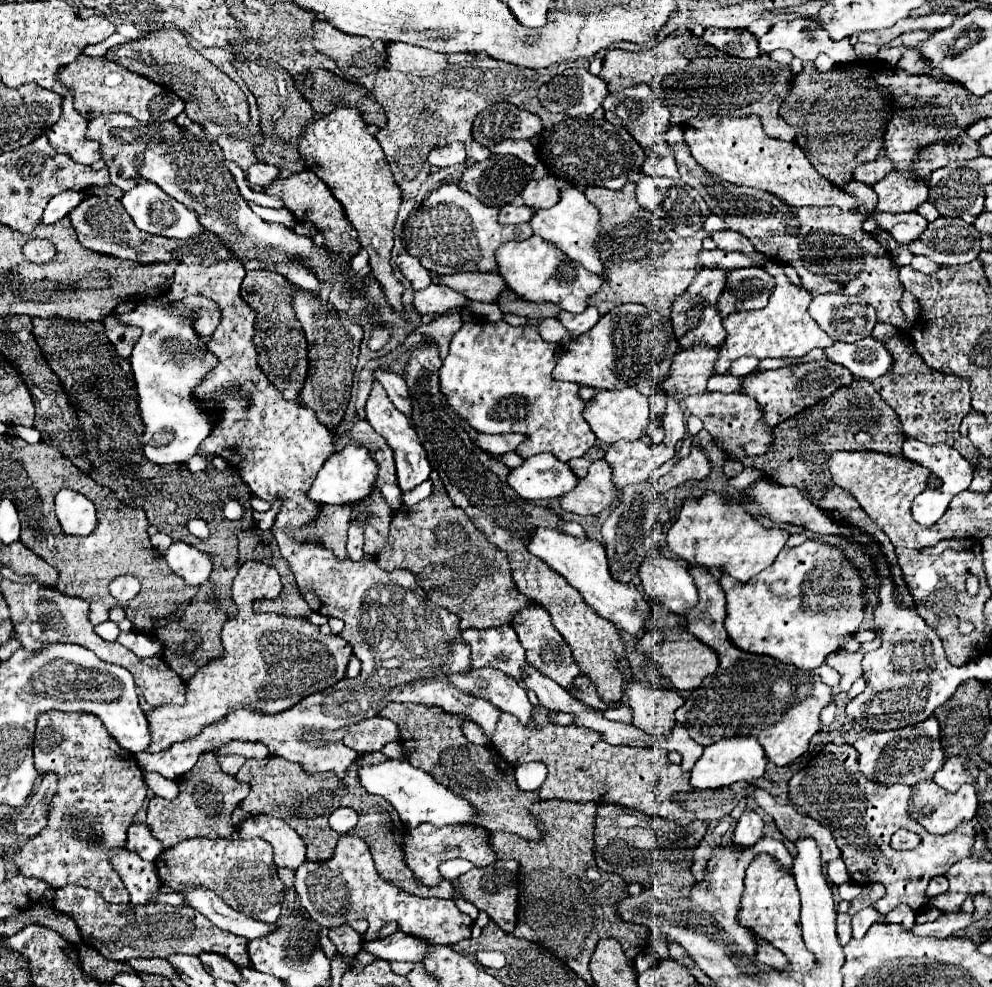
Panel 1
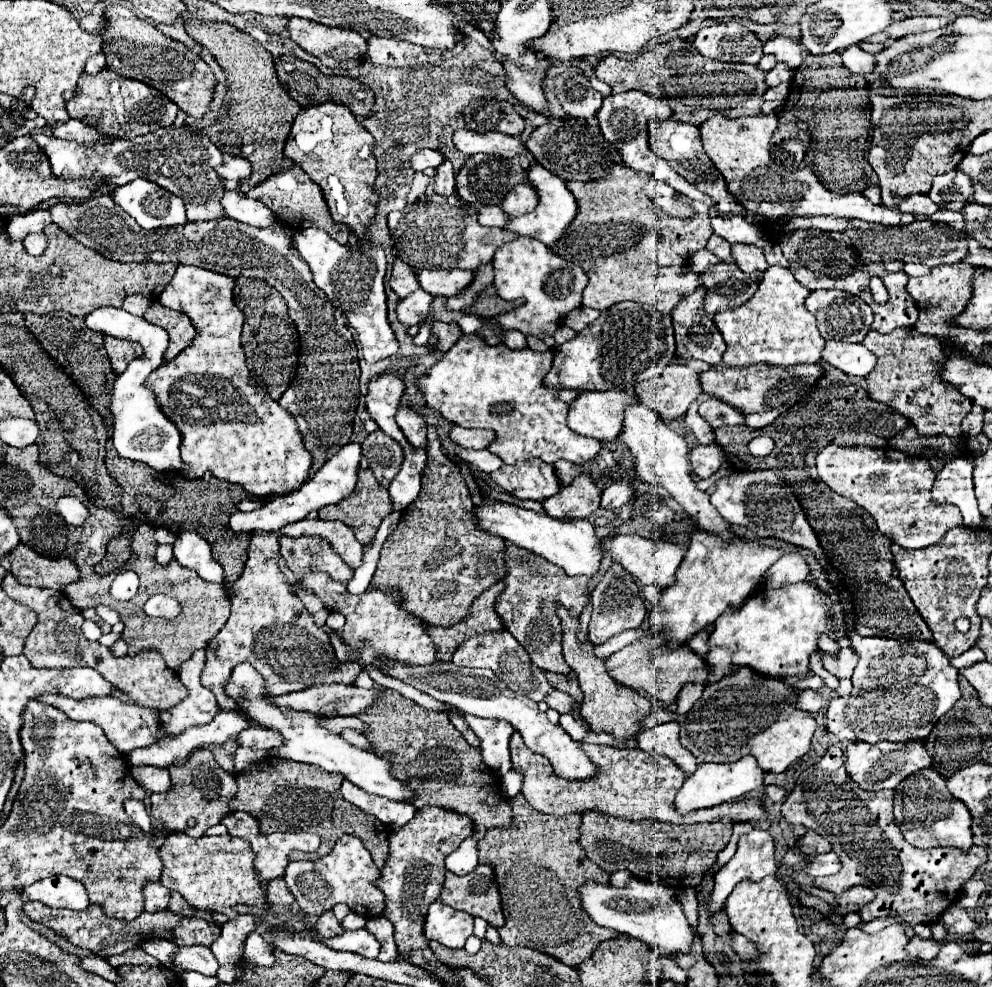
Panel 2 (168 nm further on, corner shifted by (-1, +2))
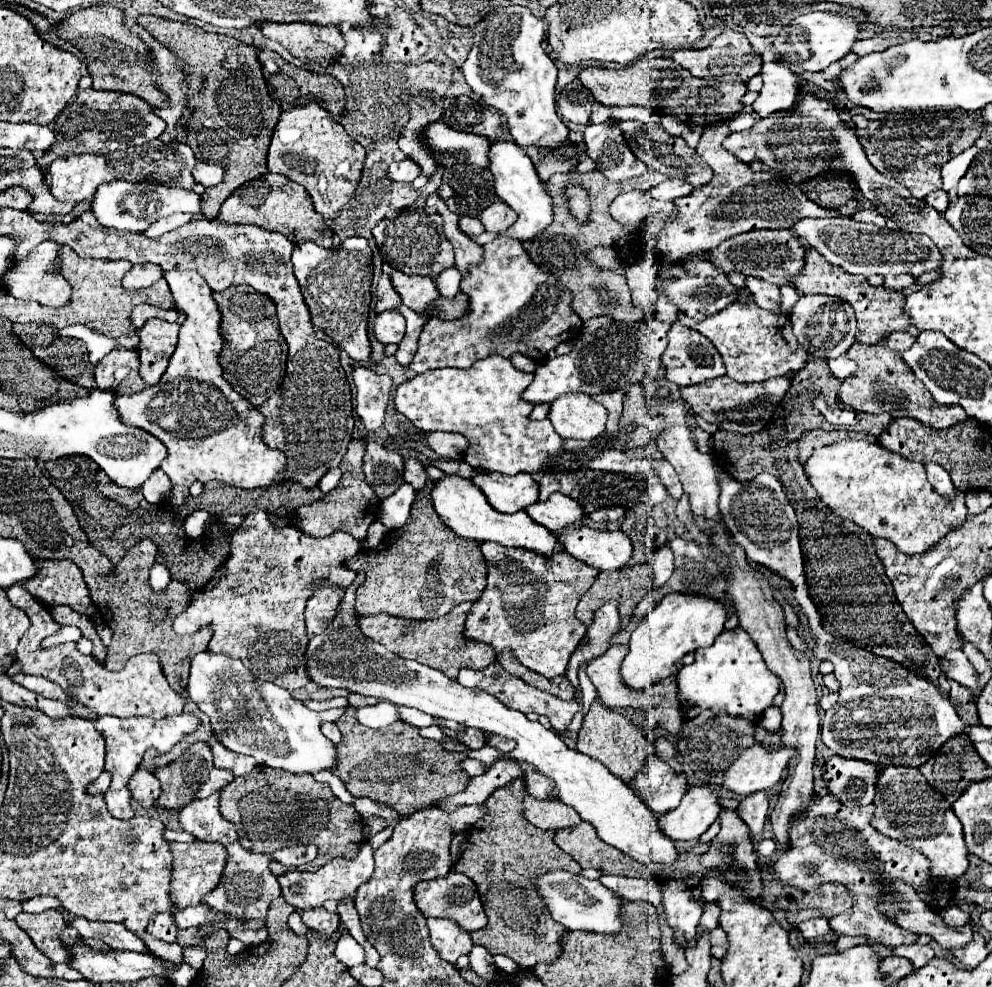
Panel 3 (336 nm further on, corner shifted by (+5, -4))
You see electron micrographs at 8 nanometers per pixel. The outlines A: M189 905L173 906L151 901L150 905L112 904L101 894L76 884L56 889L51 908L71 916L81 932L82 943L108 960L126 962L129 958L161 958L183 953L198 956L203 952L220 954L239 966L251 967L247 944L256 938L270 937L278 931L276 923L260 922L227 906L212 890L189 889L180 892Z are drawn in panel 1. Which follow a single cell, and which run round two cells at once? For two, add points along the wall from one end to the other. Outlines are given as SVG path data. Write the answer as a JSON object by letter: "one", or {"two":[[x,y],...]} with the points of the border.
{"A":{"two":[[189,905],[197,909],[219,928],[243,937],[247,941]]}}

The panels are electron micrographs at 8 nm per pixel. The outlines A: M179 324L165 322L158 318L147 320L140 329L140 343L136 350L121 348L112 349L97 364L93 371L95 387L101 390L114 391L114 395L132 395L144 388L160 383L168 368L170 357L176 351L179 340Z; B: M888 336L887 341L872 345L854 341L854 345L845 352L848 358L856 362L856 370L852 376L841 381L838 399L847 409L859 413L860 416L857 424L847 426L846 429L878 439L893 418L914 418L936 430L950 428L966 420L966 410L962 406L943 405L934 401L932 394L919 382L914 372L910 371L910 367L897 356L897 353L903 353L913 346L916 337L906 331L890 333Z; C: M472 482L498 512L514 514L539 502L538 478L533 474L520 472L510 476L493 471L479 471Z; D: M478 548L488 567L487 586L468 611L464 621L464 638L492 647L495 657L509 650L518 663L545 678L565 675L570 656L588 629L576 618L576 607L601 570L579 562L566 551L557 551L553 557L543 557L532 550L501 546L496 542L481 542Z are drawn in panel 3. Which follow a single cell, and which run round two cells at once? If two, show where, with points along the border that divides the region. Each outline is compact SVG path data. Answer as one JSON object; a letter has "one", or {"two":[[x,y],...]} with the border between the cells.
{"A":{"two":[[136,350],[139,360],[138,373],[147,386]]},"B":{"two":[[859,413],[862,411],[874,414],[884,412],[892,418]]},"C":"one","D":"one"}

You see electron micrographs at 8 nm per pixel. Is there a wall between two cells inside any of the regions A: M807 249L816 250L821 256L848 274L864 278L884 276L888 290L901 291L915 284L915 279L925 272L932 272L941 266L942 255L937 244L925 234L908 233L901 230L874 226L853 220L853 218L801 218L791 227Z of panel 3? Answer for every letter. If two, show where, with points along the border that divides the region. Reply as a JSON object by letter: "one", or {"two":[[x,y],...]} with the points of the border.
{"A":{"two":[[885,277],[888,274],[909,273],[914,279]]}}

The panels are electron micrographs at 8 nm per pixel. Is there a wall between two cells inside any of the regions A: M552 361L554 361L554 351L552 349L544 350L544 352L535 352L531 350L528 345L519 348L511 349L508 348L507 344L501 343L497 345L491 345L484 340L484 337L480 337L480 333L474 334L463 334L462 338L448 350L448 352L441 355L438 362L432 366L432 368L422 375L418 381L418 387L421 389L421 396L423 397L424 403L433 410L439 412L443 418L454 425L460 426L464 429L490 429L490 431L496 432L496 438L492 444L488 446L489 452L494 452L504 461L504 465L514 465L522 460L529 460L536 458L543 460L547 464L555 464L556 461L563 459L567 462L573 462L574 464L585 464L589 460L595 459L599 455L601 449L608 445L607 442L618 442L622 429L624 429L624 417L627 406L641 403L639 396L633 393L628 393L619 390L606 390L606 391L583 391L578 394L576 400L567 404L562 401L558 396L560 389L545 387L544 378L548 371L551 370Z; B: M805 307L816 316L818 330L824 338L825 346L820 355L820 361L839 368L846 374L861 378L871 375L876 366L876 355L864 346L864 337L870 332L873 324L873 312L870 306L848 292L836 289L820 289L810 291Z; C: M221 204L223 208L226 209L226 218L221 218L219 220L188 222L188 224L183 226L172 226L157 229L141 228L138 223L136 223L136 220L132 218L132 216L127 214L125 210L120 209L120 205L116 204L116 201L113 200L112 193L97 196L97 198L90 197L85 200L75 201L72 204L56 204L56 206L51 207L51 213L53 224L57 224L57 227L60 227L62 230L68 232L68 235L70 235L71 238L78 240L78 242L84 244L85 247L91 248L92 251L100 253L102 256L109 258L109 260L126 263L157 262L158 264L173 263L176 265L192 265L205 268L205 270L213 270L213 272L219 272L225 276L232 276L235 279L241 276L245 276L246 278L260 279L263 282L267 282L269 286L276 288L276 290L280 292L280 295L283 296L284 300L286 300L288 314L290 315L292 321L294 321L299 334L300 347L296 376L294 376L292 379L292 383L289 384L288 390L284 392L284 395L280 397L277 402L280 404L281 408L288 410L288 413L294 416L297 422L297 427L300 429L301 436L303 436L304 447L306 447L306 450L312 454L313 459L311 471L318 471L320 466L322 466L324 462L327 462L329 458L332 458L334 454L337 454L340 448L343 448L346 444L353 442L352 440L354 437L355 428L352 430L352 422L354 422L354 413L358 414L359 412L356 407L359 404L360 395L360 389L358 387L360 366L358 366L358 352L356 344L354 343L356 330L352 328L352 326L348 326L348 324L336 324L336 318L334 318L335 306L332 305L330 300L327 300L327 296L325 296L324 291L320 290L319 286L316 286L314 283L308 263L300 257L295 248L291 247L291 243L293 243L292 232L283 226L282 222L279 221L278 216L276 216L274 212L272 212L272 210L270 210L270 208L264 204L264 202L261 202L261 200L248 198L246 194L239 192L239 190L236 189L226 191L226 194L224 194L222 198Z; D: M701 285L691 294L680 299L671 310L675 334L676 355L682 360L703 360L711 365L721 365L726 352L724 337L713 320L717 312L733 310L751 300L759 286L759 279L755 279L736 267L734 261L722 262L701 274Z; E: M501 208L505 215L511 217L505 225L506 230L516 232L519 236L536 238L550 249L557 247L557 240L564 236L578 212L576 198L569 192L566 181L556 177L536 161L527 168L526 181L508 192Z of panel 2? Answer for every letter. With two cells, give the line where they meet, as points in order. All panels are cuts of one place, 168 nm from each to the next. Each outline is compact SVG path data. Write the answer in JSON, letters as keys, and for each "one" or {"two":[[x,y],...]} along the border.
{"A":{"two":[[569,405],[566,417],[567,425],[577,433],[598,439],[605,444]]},"B":{"two":[[825,341],[833,338],[862,343]]},"C":{"two":[[227,217],[230,216],[257,227],[265,227],[278,221]]},"D":{"two":[[701,285],[707,289],[703,299],[703,309],[712,317]]},"E":{"two":[[526,181],[530,182],[535,188],[538,203],[531,211],[511,218]]}}

